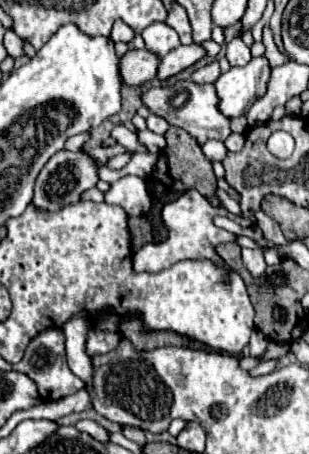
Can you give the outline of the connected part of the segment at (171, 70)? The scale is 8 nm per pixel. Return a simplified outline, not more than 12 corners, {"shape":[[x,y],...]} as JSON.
{"shape":[[198,44],[178,46],[158,66],[168,80],[196,64],[206,52]]}

